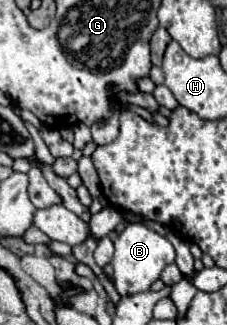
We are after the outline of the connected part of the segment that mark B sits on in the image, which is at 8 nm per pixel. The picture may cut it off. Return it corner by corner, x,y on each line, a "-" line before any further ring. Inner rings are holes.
127,224
127,228
115,240
115,258
111,262
117,292
121,296
127,296
149,290
149,286
159,278
163,268
171,262
175,262
175,248
165,236
153,232
145,224

